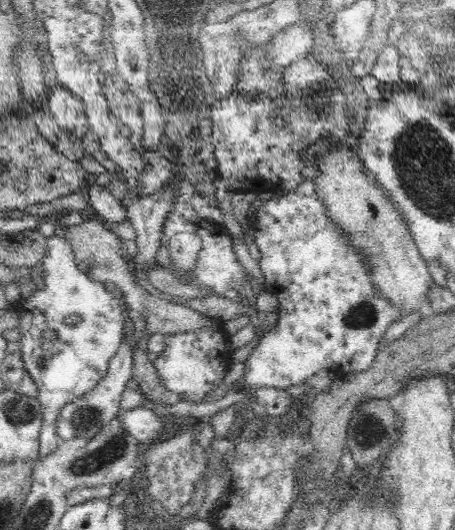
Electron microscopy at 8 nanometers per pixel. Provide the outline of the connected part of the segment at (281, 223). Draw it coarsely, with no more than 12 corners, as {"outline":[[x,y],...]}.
{"outline":[[314,179],[251,211],[278,324],[239,384],[362,372],[397,319]]}

